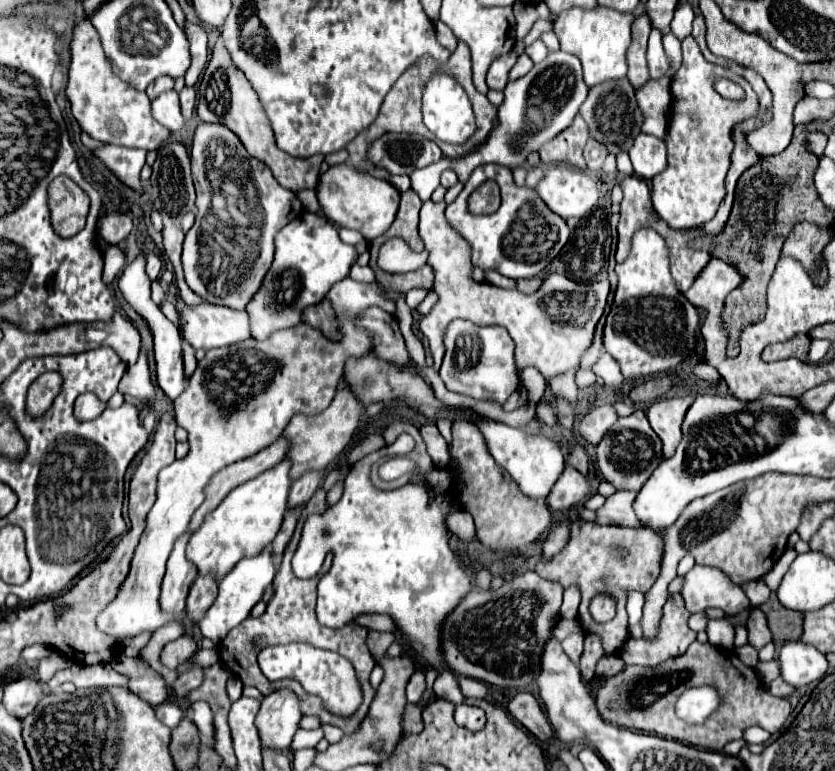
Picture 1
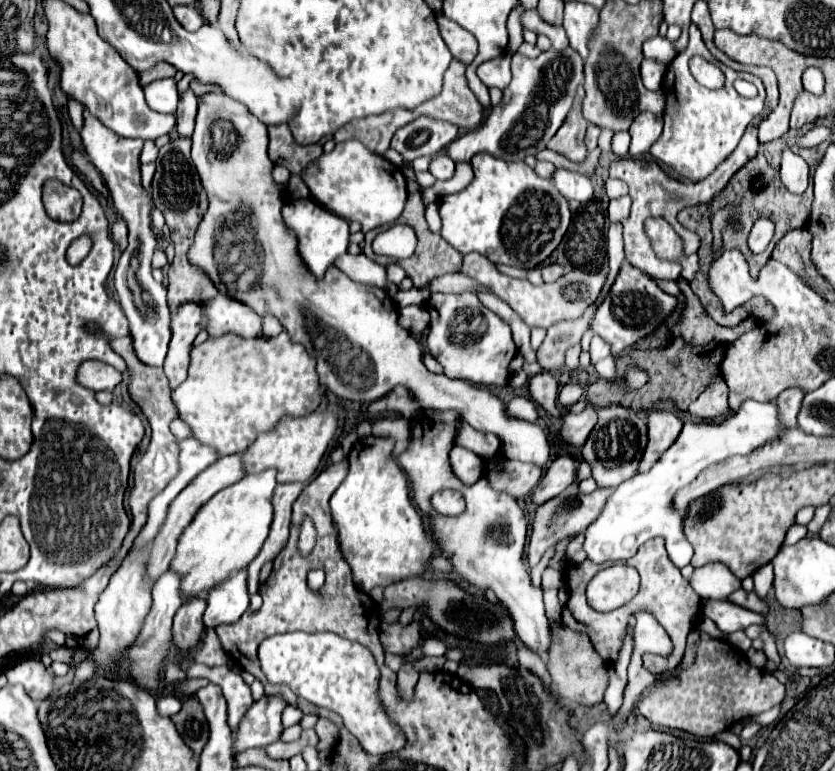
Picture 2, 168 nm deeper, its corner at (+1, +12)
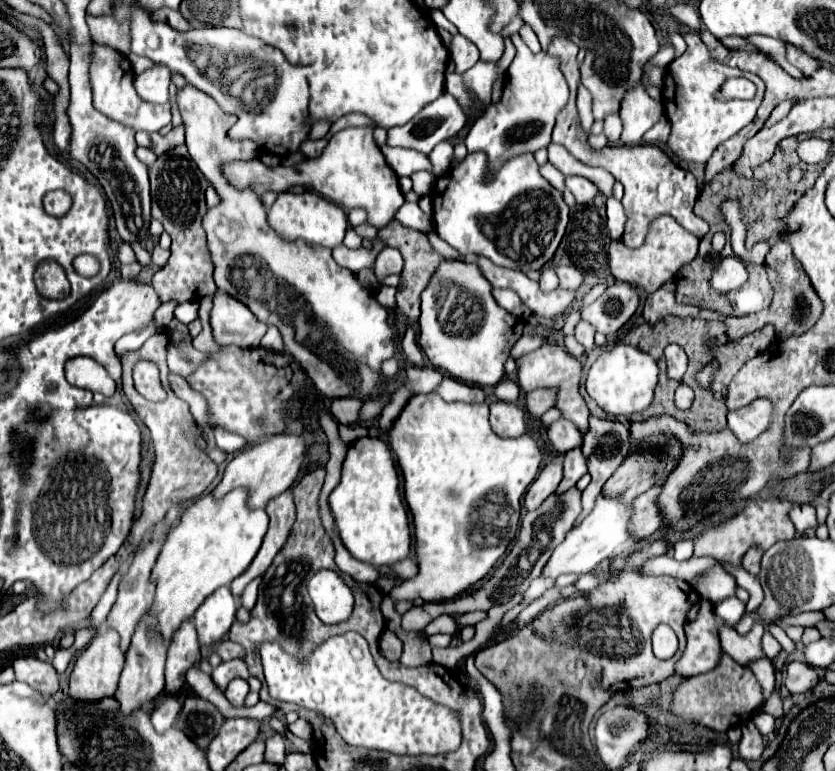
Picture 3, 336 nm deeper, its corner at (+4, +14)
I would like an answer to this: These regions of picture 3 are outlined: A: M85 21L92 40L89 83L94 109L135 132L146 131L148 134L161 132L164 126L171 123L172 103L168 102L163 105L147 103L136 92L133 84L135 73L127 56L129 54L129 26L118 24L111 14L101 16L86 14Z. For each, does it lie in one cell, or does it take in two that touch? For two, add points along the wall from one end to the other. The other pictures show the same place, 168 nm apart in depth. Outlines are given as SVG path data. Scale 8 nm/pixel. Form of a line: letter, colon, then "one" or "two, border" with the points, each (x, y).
A: two, border (92, 41), (108, 44), (126, 55)

